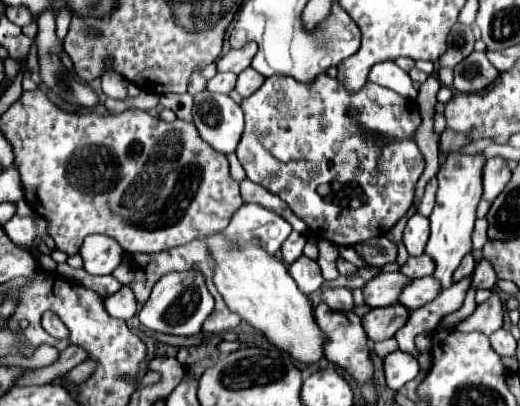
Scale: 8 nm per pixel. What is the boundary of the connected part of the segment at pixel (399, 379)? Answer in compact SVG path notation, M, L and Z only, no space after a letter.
M401 350L391 352L385 356L385 378L387 386L391 390L401 390L407 382L411 382L419 374L419 364L411 354L405 354Z

